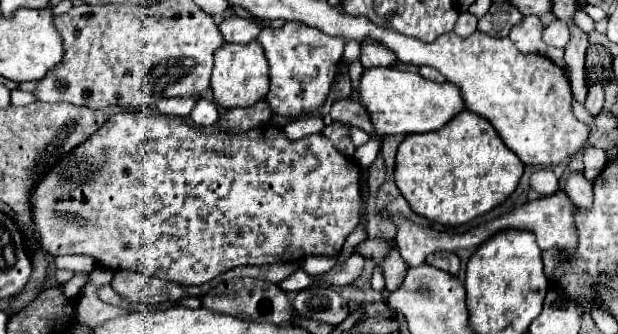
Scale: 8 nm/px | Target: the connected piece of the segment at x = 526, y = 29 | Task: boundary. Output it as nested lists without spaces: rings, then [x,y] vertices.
[[[525,16],[519,24],[515,24],[509,32],[509,38],[511,42],[523,52],[523,54],[541,54],[541,56],[547,56],[549,60],[557,62],[567,82],[569,82],[569,76],[566,72],[566,64],[564,61],[564,49],[559,48],[547,48],[547,44],[543,42],[541,38],[543,34],[543,24],[537,16]]]

